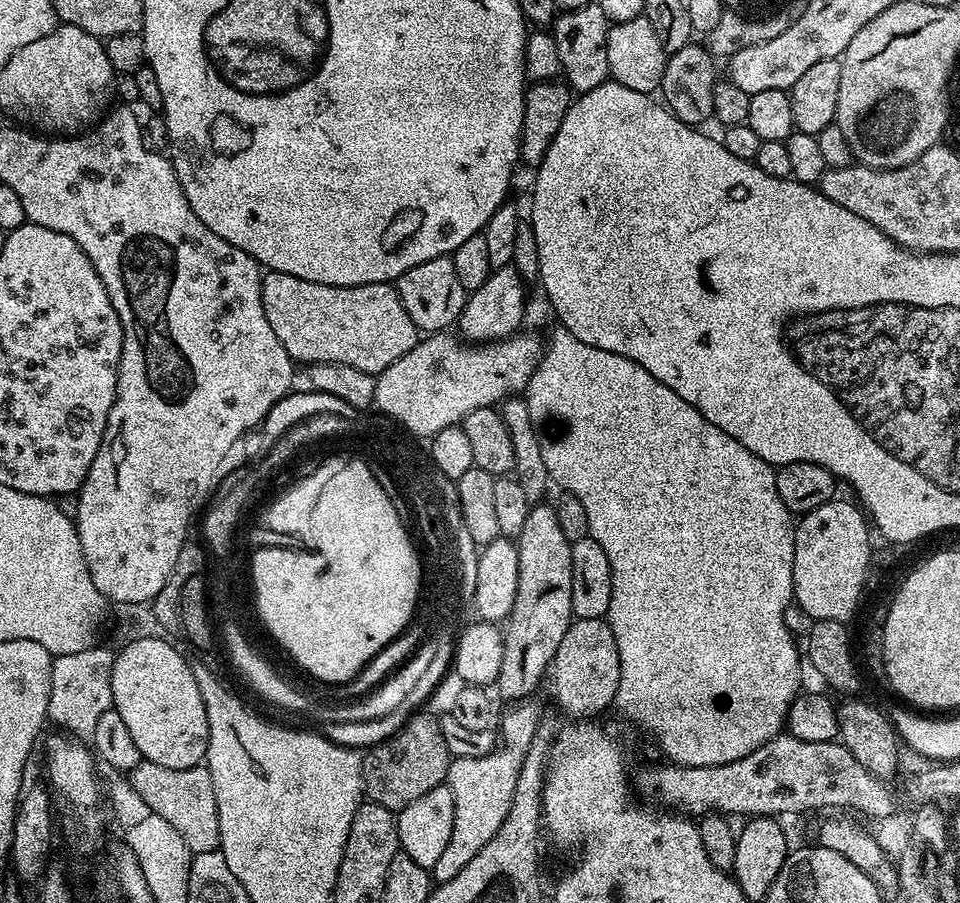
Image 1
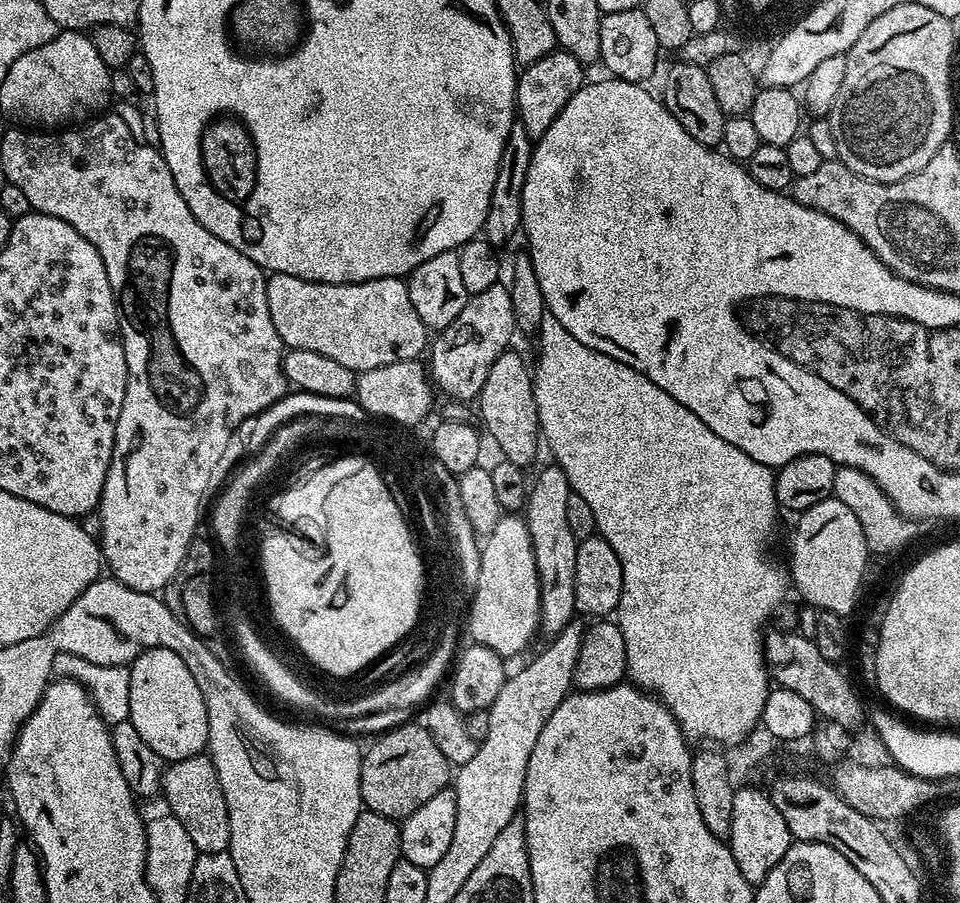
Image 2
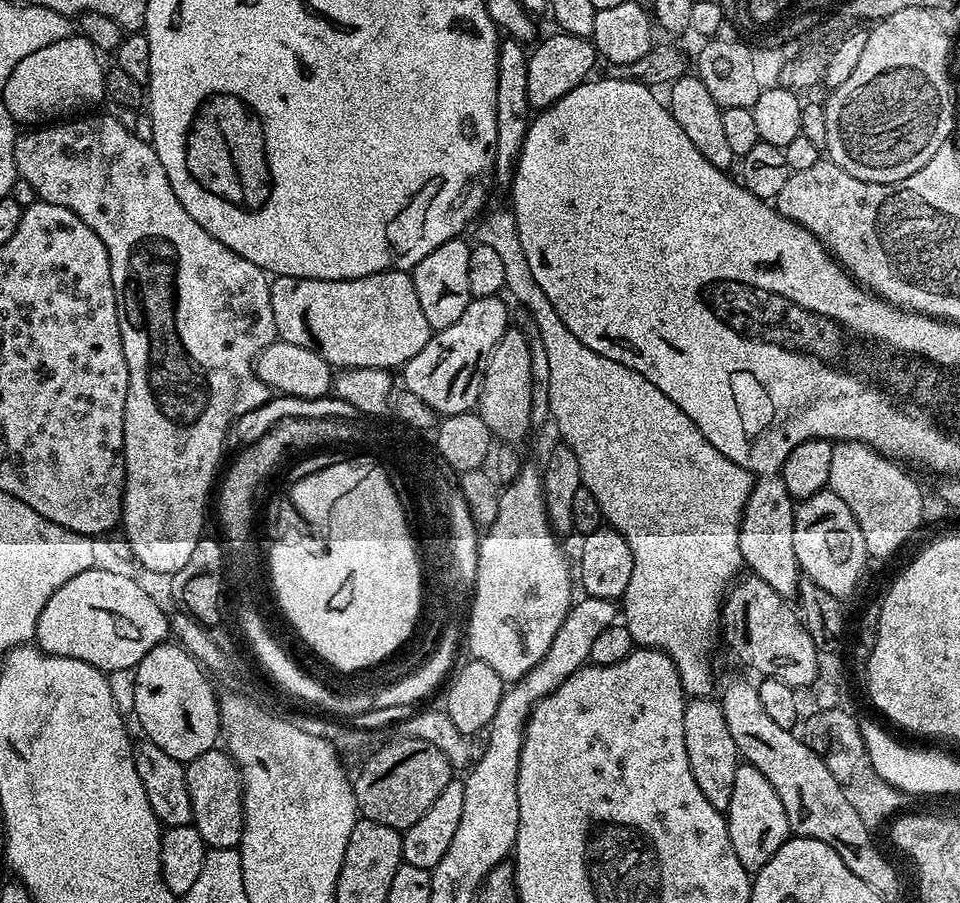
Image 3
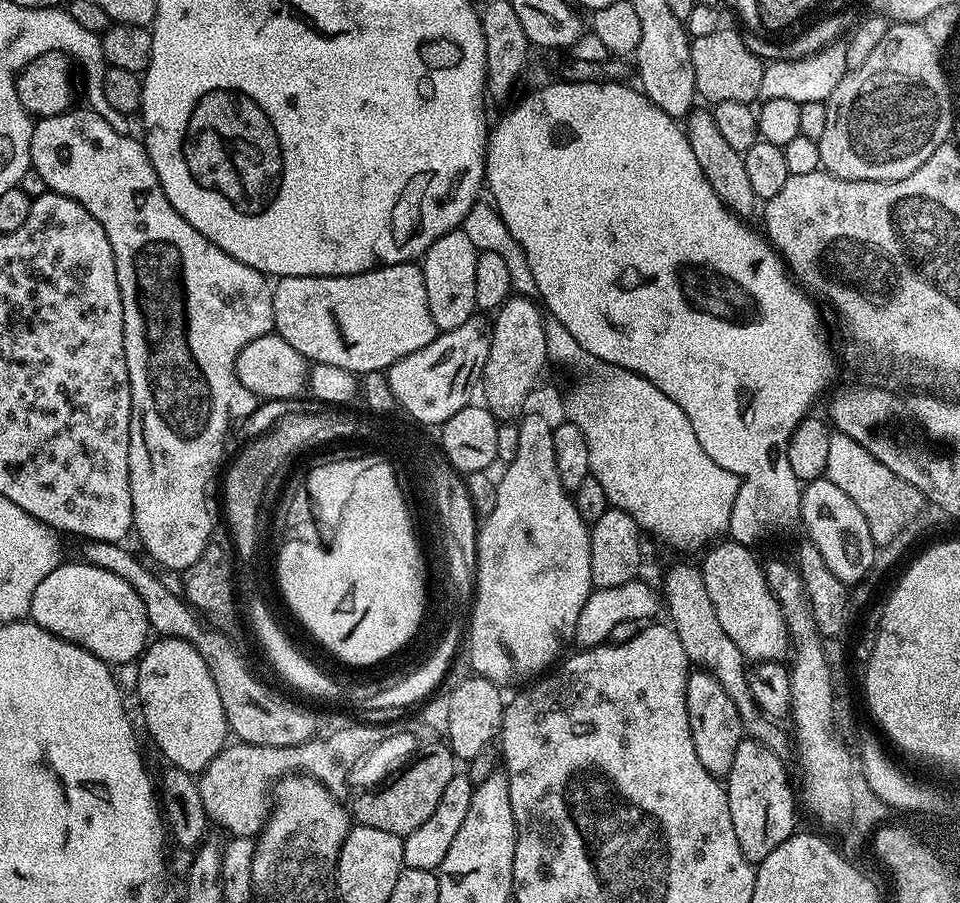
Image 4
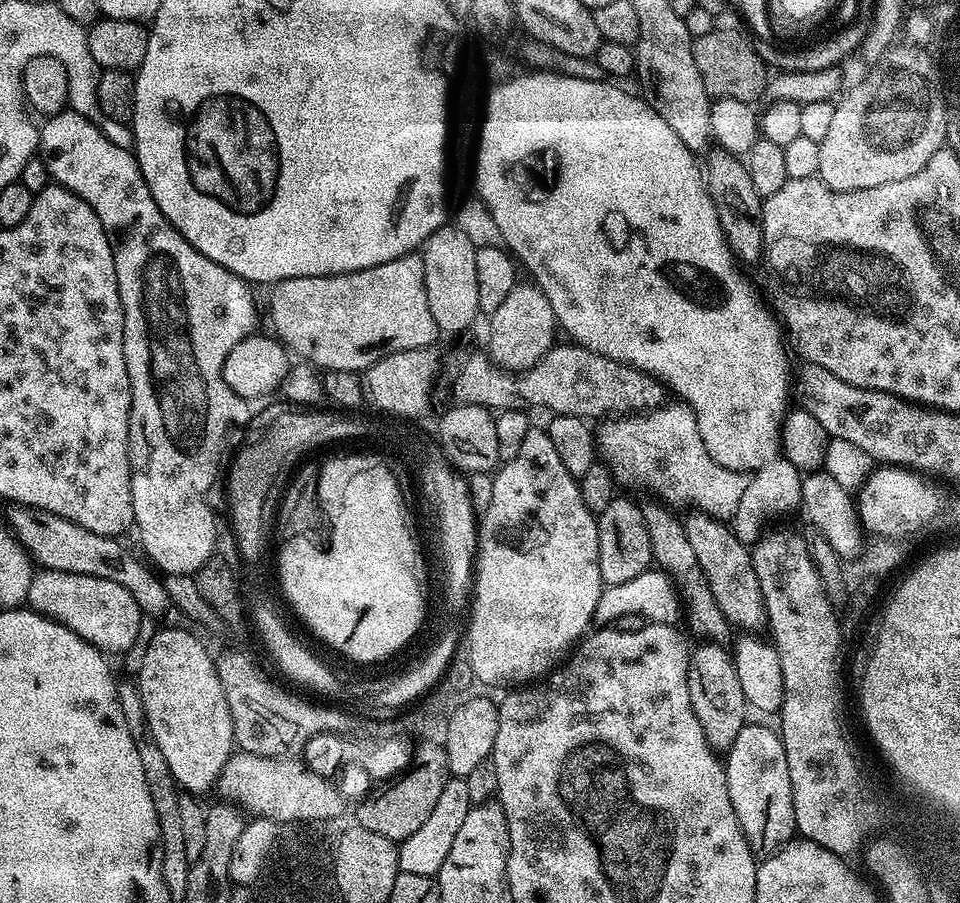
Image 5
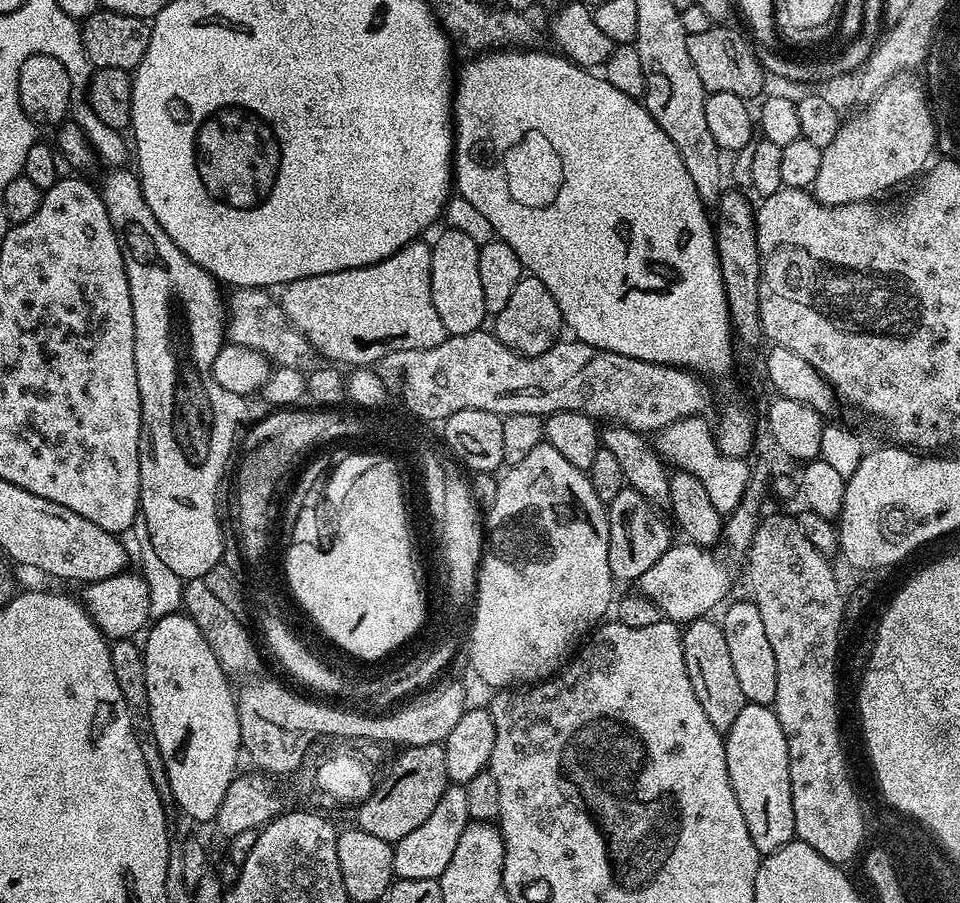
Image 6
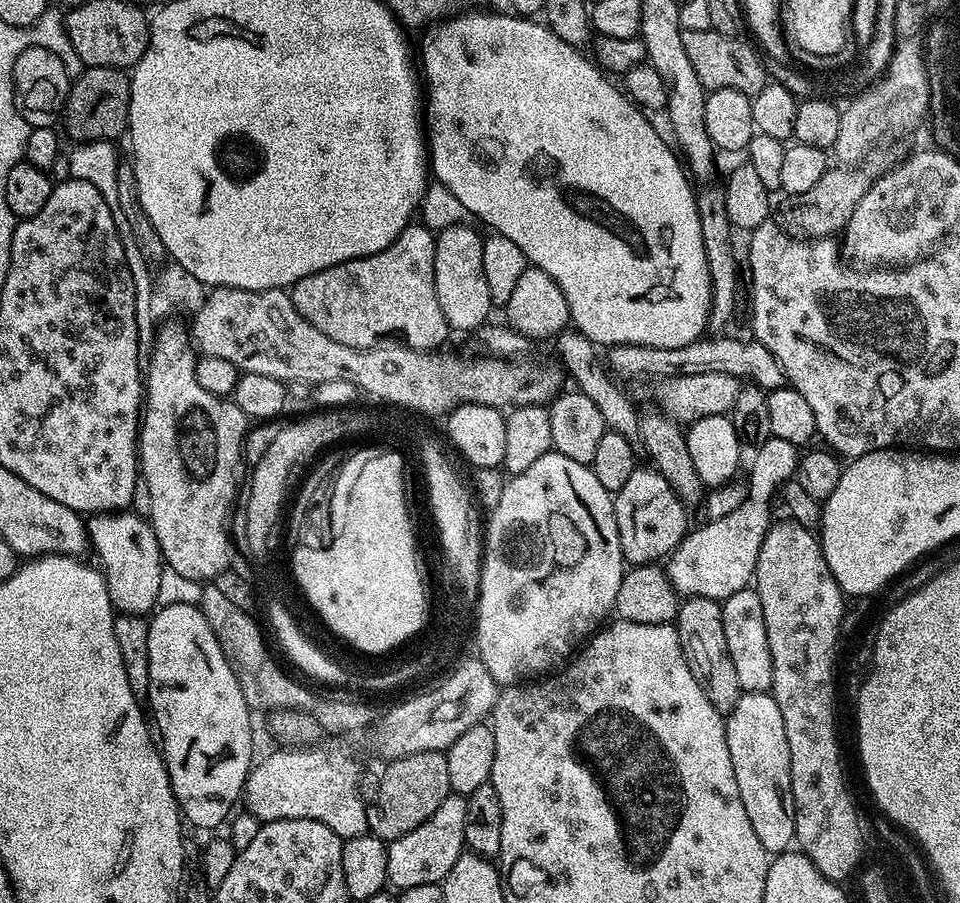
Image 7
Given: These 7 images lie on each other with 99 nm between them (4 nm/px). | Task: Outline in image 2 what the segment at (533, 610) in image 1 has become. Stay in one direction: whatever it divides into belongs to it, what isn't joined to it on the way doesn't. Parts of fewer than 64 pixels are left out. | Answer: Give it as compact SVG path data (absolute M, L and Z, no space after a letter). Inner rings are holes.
M549 466L531 481L528 500L522 509L522 519L528 527L534 550L534 562L540 583L540 628L554 637L577 615L574 602L574 558L578 541L570 530L570 517L566 514L566 501L573 492L561 468Z

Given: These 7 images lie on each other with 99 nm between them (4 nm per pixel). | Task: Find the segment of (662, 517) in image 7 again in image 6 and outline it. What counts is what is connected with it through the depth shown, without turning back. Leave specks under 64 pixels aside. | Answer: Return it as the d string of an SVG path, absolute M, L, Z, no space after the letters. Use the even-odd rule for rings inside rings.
M625 486L614 498L614 502L606 505L608 509L608 525L610 526L610 574L613 581L632 580L639 582L642 574L666 554L670 547L668 540L669 521L659 516L657 509L636 488Z

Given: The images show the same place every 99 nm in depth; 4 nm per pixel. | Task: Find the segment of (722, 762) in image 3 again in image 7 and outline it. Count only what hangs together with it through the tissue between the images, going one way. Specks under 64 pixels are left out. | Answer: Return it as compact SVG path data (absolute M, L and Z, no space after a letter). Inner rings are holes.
M687 597L676 611L674 627L682 642L682 650L686 658L686 666L690 666L690 674L698 678L706 698L721 714L734 710L738 698L742 695L738 686L738 673L734 671L734 661L730 658L730 650L726 647L726 630L722 630L721 601Z

